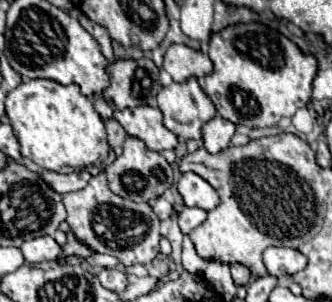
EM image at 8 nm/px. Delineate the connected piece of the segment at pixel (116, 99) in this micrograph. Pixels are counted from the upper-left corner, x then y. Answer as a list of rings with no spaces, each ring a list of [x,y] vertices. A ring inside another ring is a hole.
[[[150,58],[122,60],[108,64],[110,86],[104,90],[104,98],[116,110],[136,108],[156,104],[156,94],[160,90],[158,66]]]

